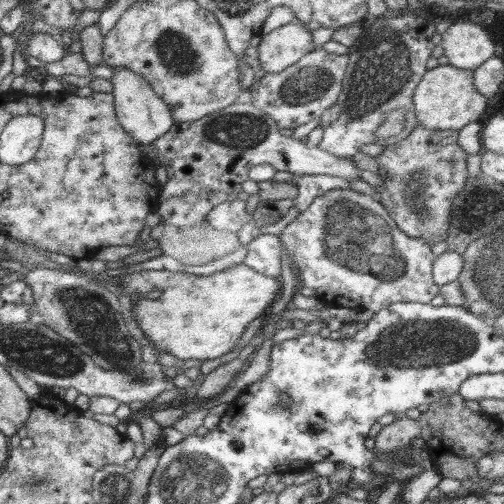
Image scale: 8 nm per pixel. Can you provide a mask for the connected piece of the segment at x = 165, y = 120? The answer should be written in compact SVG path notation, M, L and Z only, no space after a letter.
M114 68L114 75L110 80L113 84L111 93L114 95L114 108L117 120L122 125L122 128L130 134L131 138L134 138L139 143L140 147L152 144L152 142L164 136L172 128L175 122L172 119L170 107L152 90L150 84L142 76L138 76L132 70L128 70L128 68Z

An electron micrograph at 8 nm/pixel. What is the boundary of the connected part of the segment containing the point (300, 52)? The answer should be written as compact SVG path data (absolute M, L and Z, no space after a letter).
M296 20L262 35L257 46L260 65L267 73L292 66L315 48L311 30Z

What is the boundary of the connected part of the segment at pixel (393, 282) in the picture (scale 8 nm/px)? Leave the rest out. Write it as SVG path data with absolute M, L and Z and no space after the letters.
M342 188L323 193L317 196L312 204L301 212L294 222L284 228L279 238L281 239L282 248L285 249L286 247L288 255L294 259L296 267L300 271L300 285L314 288L319 300L326 304L336 307L346 305L348 308L356 308L359 311L372 310L372 312L378 312L385 306L394 304L394 302L421 302L422 304L428 304L439 293L439 286L433 280L435 256L434 252L432 252L431 245L428 242L424 242L422 238L411 238L408 234L399 230L395 221L389 216L389 213L385 210L381 202L376 202L370 195L361 194L352 189L342 190Z

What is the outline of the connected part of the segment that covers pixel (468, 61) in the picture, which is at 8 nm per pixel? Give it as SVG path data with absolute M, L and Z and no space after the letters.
M458 20L441 37L444 56L454 68L473 71L494 56L494 42L476 22Z

